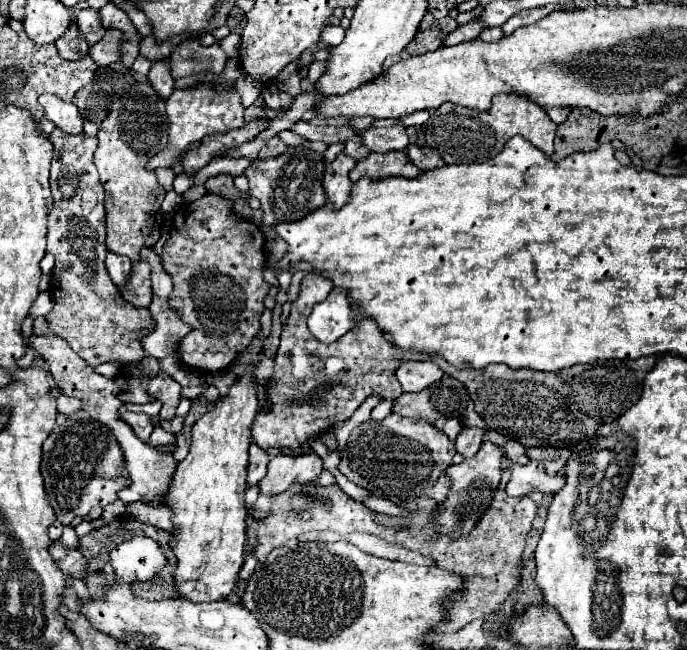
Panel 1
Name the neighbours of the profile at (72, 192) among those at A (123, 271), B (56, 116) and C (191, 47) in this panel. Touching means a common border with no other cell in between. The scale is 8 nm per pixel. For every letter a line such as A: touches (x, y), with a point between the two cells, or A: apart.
A: touches (108, 271)
B: touches (68, 133)
C: apart

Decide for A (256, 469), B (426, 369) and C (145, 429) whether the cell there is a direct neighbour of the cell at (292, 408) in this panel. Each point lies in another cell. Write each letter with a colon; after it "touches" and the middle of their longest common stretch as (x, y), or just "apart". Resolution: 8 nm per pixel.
A: touches (259, 446)
B: touches (398, 379)
C: apart

